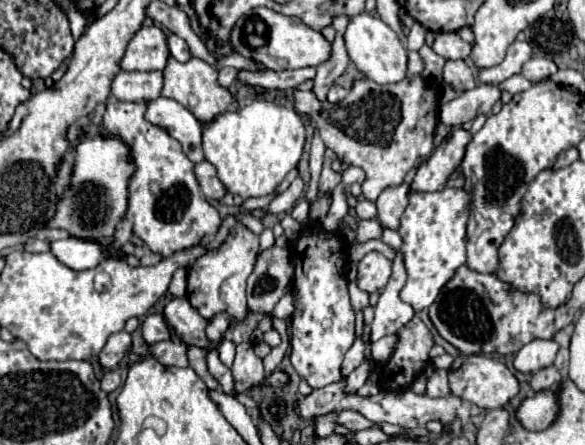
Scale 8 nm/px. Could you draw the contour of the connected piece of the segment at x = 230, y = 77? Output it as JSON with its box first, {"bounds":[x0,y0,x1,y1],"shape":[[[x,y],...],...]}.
{"bounds":[218,68,236,88],"shape":[[[222,68],[220,72],[218,72],[218,84],[222,86],[222,88],[230,88],[232,86],[232,82],[236,80],[236,68]]]}

